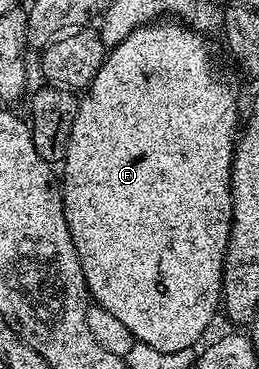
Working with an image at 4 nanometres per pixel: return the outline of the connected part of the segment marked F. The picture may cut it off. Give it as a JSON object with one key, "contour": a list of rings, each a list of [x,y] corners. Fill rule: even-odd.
{"contour":[[[162,19],[157,23],[141,25],[136,31],[132,31],[132,35],[128,35],[128,39],[124,39],[124,43],[120,43],[116,48],[109,50],[106,54],[106,61],[100,67],[100,71],[92,79],[92,83],[81,94],[78,103],[78,114],[72,123],[72,135],[66,143],[66,160],[61,166],[63,177],[60,177],[60,192],[62,195],[62,210],[66,216],[68,223],[68,231],[72,235],[72,243],[78,252],[78,258],[82,264],[84,271],[84,279],[86,280],[86,288],[89,296],[100,306],[104,307],[104,311],[112,311],[112,315],[116,315],[116,319],[120,319],[120,323],[124,323],[124,327],[128,327],[128,331],[132,331],[135,342],[142,342],[151,345],[156,351],[174,352],[181,351],[184,348],[195,348],[202,337],[202,332],[210,325],[210,320],[217,314],[220,309],[222,300],[222,264],[226,258],[226,248],[230,242],[230,225],[232,219],[232,195],[230,194],[230,172],[232,171],[232,163],[234,162],[234,146],[236,138],[240,133],[240,117],[238,121],[238,97],[234,94],[234,89],[225,81],[224,78],[218,77],[218,73],[214,70],[214,61],[210,58],[210,49],[206,46],[207,38],[203,34],[196,33],[189,29],[187,25],[175,23],[170,19]]]}

